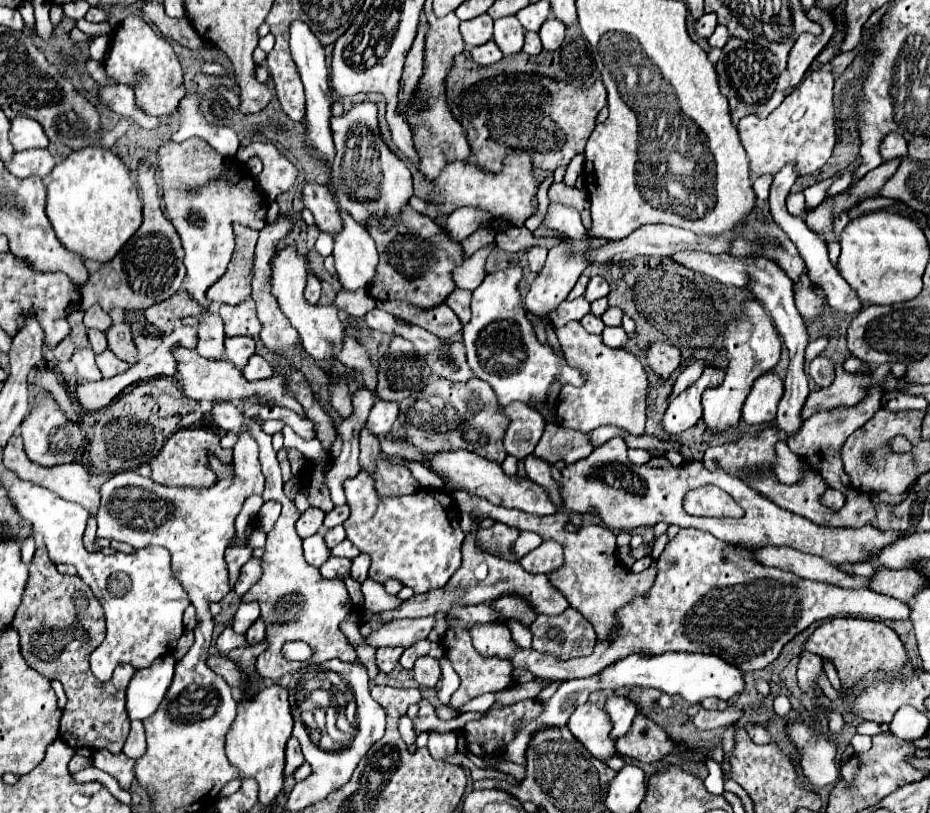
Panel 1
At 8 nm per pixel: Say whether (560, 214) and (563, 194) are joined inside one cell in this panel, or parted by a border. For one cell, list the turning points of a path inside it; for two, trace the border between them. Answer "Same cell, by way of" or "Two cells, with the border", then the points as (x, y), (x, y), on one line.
Two cells, with the border (550, 204), (565, 204), (570, 206), (570, 208), (575, 208), (578, 210), (582, 224), (586, 228)

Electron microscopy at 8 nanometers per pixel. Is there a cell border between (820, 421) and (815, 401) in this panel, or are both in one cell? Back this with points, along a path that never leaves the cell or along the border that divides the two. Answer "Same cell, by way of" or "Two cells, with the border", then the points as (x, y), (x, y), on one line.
Two cells, with the border (802, 421), (810, 418), (815, 412), (832, 410), (839, 406), (852, 406), (854, 403), (863, 400), (871, 387), (882, 389)

